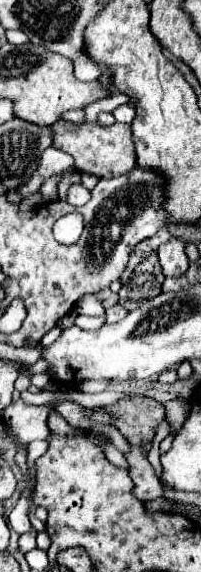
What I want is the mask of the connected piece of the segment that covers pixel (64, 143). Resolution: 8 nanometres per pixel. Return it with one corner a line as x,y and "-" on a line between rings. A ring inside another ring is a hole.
60,120
52,124
52,130
54,130
54,146
74,158
78,172
92,174
96,178
112,178
128,174
136,166
136,148
130,124
120,124
120,122
112,126
84,124
78,130
70,130
70,124

